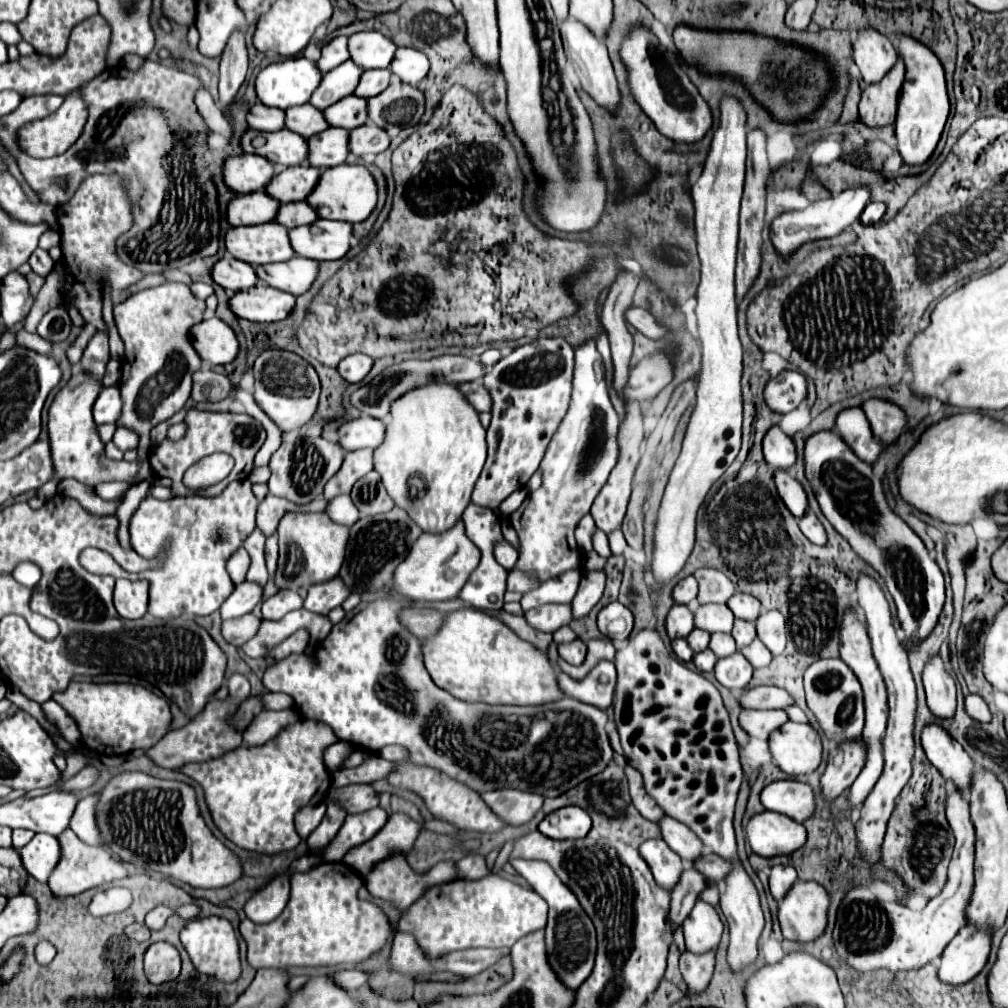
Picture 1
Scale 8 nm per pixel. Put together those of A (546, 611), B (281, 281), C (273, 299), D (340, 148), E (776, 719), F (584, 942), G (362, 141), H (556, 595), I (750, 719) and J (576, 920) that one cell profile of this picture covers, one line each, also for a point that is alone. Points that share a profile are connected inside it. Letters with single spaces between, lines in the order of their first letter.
A
B
C
D
E I
F J
G
H

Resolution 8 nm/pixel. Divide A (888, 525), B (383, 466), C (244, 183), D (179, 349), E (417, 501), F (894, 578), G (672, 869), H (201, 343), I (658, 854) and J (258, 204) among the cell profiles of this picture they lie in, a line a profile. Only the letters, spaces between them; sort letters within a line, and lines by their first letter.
A F
B E
C
D
G I
H
J

